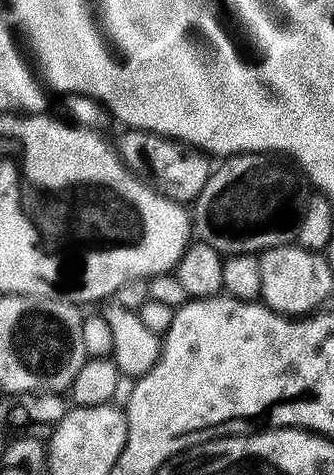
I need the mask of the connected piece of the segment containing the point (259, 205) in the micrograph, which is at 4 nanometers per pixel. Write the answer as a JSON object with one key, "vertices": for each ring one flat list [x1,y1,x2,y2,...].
{"vertices":[[269,153,234,155,212,168,207,185,191,204,191,231,200,242,211,245,223,257,231,255,257,255,272,247,284,247,294,238,299,214,297,179,299,175,292,166]]}

